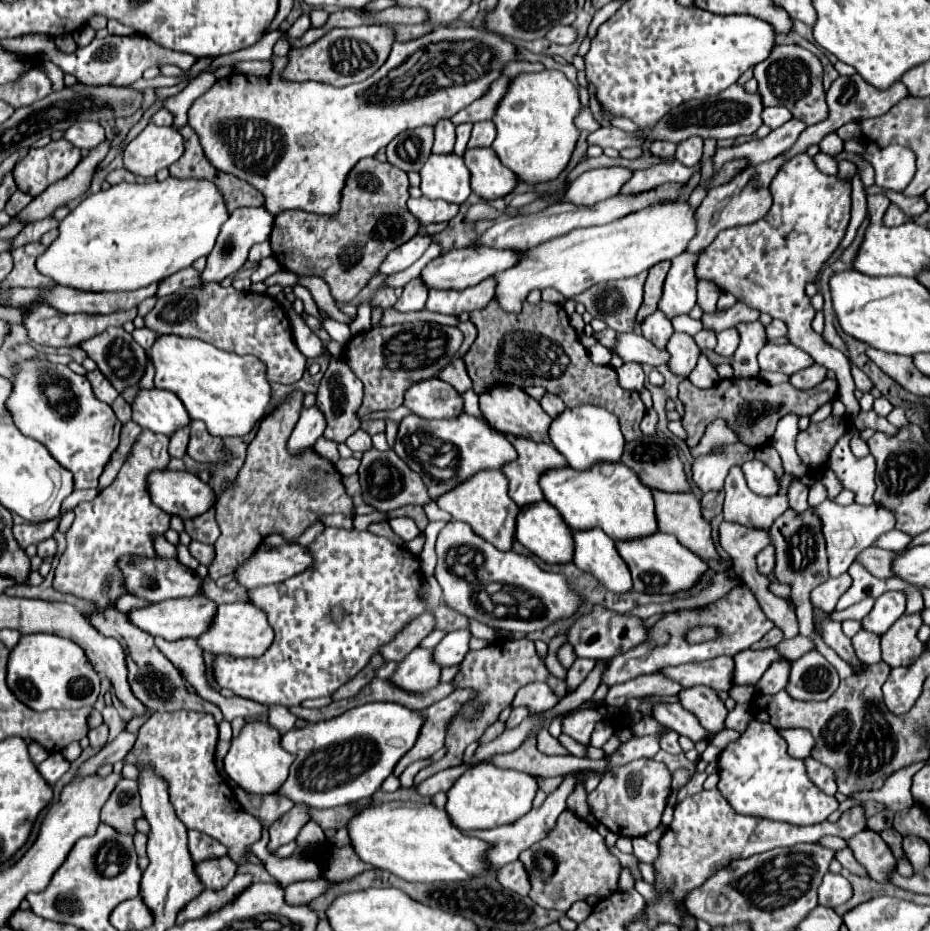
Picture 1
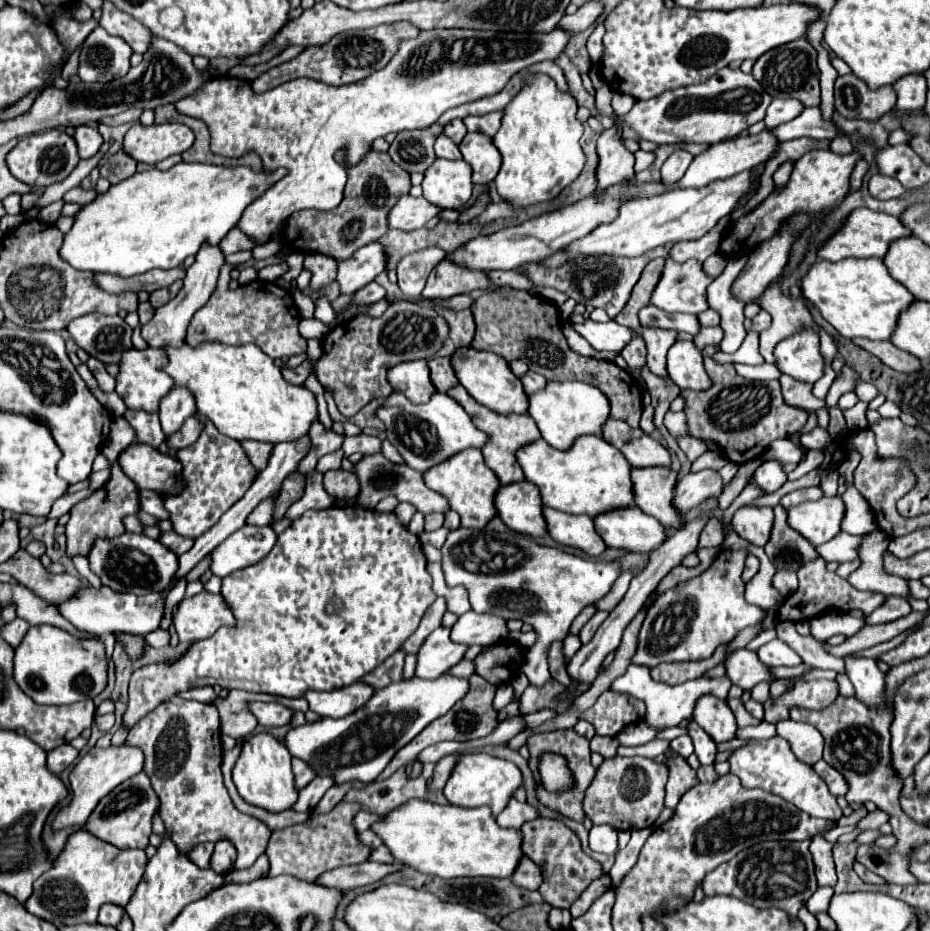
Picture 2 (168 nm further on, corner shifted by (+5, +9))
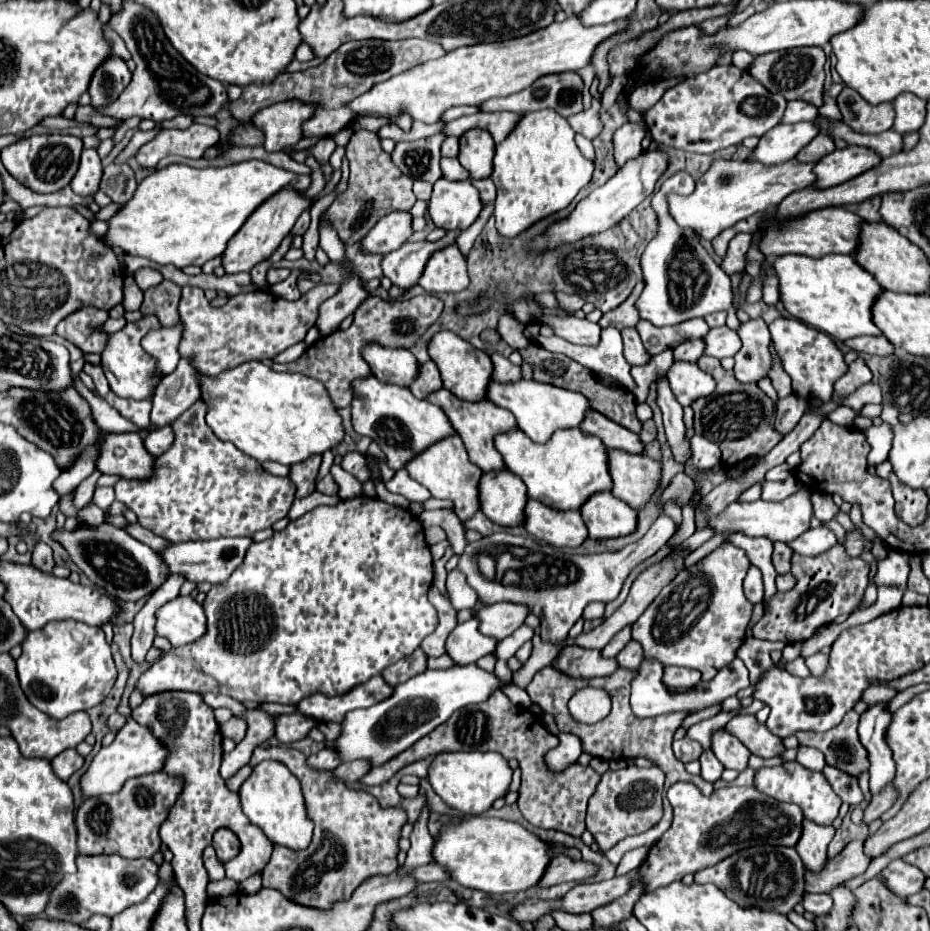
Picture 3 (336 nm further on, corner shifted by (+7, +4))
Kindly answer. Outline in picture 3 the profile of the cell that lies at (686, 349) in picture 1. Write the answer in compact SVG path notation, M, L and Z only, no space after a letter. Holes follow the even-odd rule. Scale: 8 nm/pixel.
M674 361L668 369L668 381L682 405L692 405L698 397L706 397L714 393L714 377L700 371L696 363Z

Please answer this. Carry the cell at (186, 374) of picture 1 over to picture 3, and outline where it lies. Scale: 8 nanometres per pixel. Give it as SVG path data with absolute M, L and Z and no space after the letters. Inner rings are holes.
M246 361L246 363L238 365L238 367L232 367L232 369L222 371L222 373L216 375L216 377L202 375L202 373L200 373L200 375L198 375L198 383L200 383L200 391L202 391L202 401L208 405L206 423L212 427L214 435L216 435L218 439L222 439L222 441L232 441L242 453L254 457L254 459L260 461L260 463L262 463L262 461L278 461L278 463L282 463L282 465L292 465L292 463L298 463L298 461L308 459L308 457L314 455L314 453L324 453L326 449L332 449L332 447L334 447L336 443L340 443L342 437L344 437L342 419L340 419L338 411L334 411L334 405L332 405L330 397L326 395L326 389L322 387L322 383L318 383L316 379L310 379L310 377L306 377L306 375L302 375L302 373L278 373L278 371L274 371L272 367L268 367L268 365L260 363L260 361Z

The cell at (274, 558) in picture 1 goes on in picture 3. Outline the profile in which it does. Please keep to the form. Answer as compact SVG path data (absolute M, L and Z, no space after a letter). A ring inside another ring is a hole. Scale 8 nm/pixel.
M234 537L234 539L212 539L212 541L188 541L188 543L178 543L170 545L164 553L162 559L168 563L170 573L180 573L188 581L200 583L208 581L212 585L226 581L236 567L242 565L248 547L252 545L252 537Z

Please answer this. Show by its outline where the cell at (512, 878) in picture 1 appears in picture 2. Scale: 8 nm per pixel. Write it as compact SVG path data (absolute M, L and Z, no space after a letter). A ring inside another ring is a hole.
M524 858L524 862L520 862L520 866L516 868L516 874L510 880L516 882L516 886L524 886L528 890L538 890L544 880L542 866L532 862L530 858Z

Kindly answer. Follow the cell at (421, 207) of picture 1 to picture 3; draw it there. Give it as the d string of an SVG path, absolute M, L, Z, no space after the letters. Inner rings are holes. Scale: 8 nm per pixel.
M394 211L372 227L372 231L362 239L360 247L366 253L388 253L402 247L412 233L412 215L408 211Z

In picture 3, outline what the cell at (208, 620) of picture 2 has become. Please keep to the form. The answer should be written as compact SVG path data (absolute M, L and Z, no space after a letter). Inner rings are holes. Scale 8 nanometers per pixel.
M176 597L158 611L156 635L166 637L172 647L182 647L206 633L206 615L194 597Z

